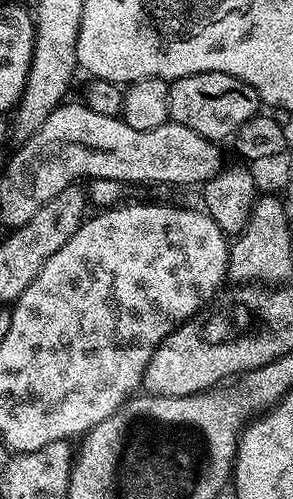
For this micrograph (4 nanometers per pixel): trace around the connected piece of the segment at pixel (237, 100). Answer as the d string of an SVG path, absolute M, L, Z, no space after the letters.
M199 72L171 81L168 97L168 118L171 123L186 126L194 130L194 134L202 134L202 138L217 142L235 136L242 122L250 122L250 118L262 112L258 90L250 86L250 82L242 82L242 78L234 78L225 72Z

